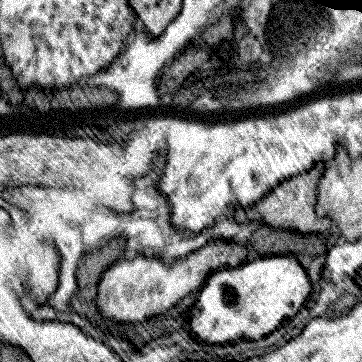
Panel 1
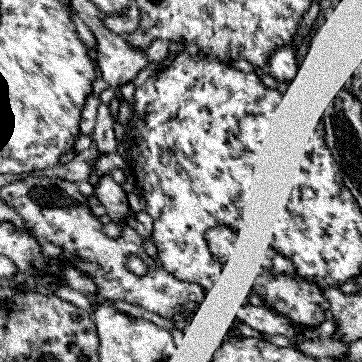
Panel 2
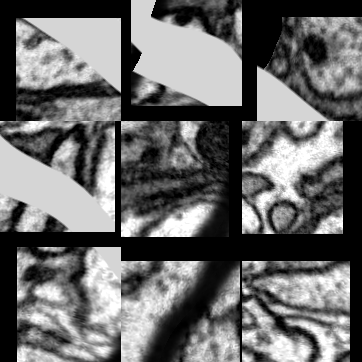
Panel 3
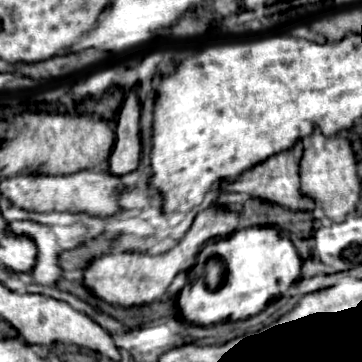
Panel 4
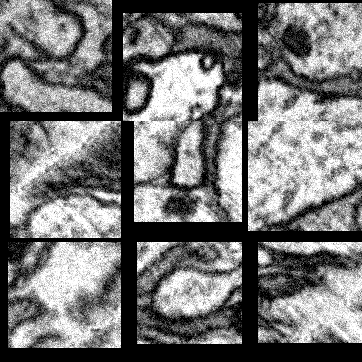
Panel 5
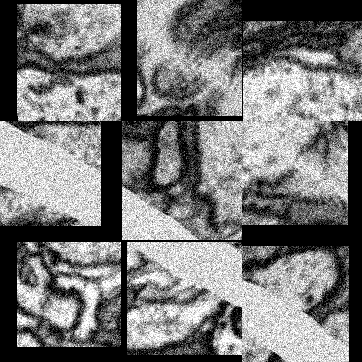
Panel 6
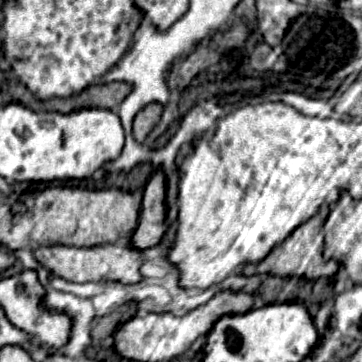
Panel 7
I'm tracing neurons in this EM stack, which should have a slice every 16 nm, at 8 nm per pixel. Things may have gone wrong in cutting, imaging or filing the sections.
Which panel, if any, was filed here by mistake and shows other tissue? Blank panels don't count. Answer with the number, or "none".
2

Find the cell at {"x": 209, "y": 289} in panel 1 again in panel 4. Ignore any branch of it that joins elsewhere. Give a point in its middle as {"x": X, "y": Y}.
{"x": 258, "y": 266}

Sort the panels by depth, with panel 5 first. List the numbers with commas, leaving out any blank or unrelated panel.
5, 3, 4, 6, 7, 1

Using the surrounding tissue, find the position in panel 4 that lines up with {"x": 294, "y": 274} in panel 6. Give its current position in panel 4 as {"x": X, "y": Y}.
{"x": 255, "y": 252}

